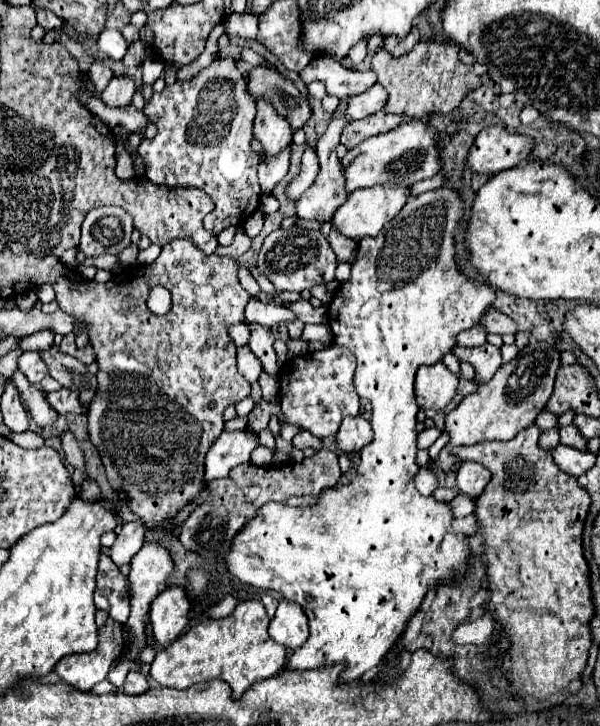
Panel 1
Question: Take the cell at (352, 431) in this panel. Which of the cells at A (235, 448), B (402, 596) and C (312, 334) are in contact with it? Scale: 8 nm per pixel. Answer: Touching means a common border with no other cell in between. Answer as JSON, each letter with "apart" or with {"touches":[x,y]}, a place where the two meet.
{"A":"apart","B":{"touches":[372,435]},"C":"apart"}

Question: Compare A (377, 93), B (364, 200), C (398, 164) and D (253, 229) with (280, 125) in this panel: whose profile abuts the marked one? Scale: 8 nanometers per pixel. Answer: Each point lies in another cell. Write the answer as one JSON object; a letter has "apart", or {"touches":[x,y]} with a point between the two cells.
{"A":"apart","B":"apart","C":"apart","D":"apart"}

